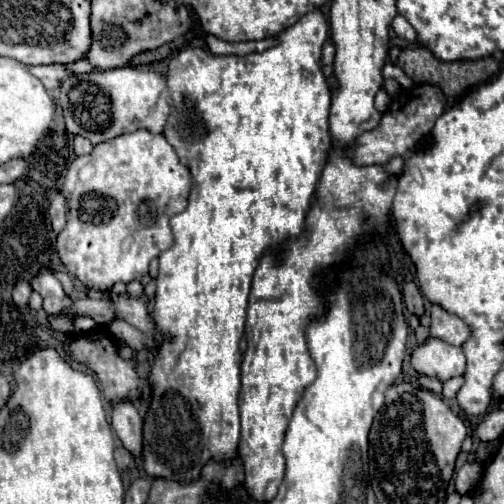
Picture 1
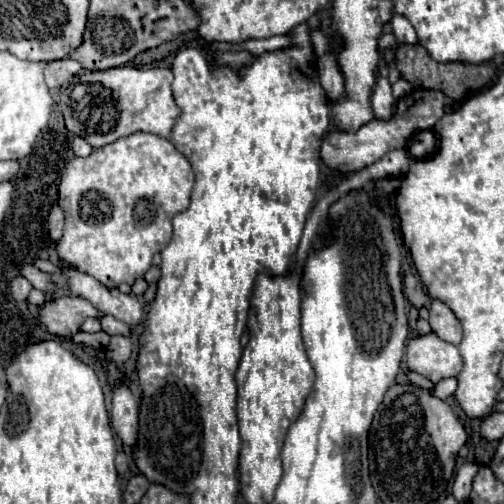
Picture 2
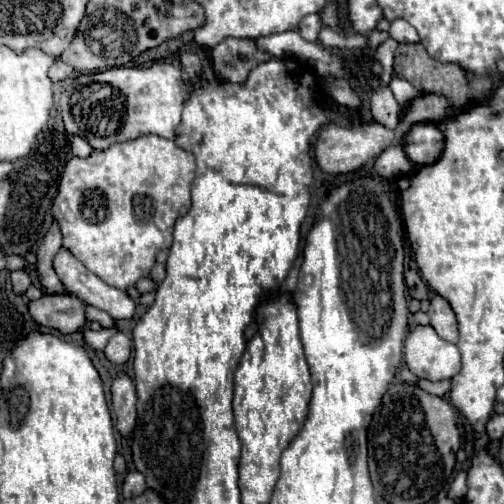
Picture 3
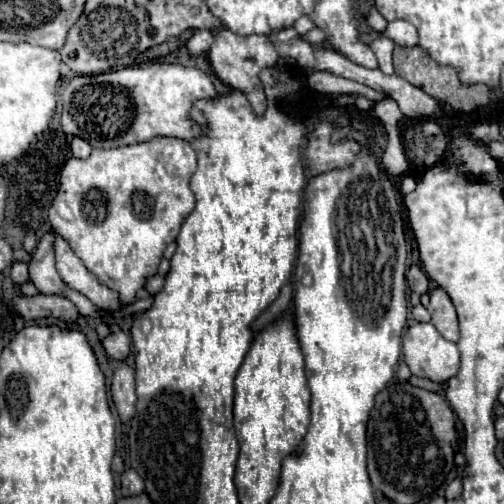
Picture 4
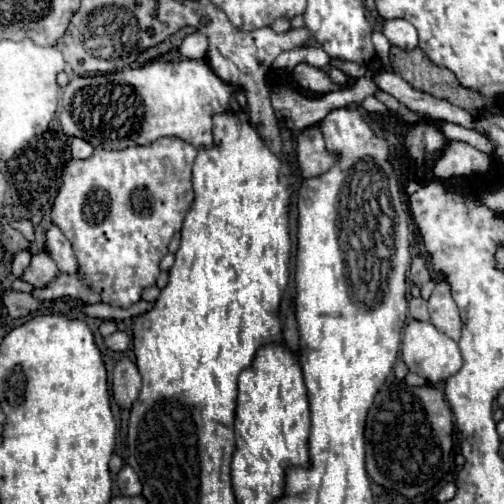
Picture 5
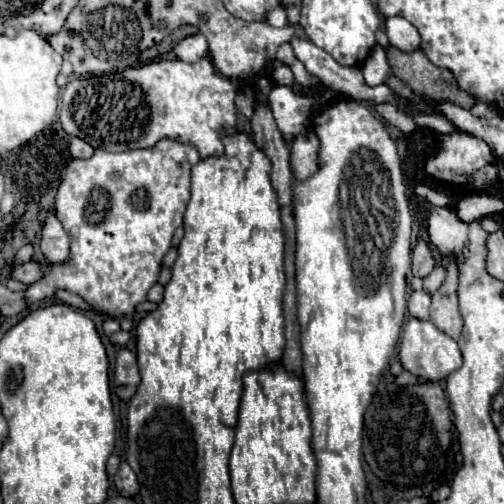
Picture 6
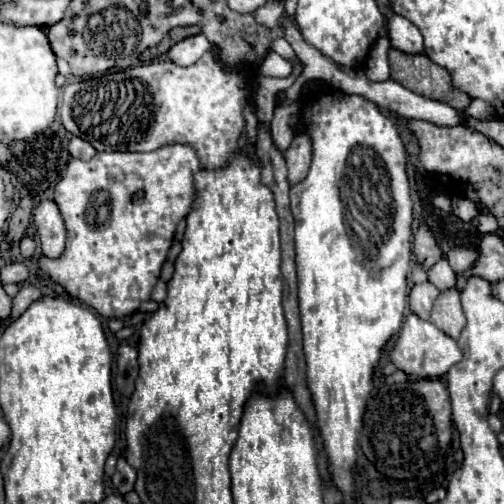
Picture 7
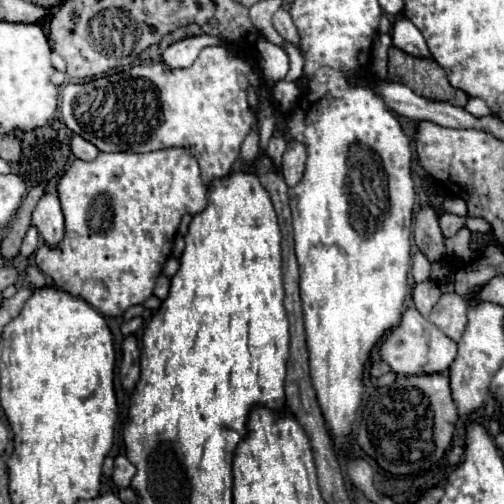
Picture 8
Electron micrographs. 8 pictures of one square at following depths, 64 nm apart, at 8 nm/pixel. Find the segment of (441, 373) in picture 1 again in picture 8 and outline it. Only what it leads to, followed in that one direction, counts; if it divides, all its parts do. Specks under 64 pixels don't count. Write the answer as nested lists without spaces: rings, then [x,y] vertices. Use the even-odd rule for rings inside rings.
[[[408,304],[408,308],[402,314],[402,320],[396,328],[384,334],[378,356],[382,362],[390,366],[392,372],[396,374],[428,374],[428,372],[446,372],[450,364],[454,362],[458,354],[456,342],[448,340],[432,322],[428,322],[414,304]]]

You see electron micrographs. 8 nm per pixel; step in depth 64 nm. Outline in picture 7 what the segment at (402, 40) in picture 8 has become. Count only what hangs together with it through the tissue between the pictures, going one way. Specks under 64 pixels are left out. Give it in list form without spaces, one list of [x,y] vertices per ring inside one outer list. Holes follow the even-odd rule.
[[[394,14],[388,20],[388,36],[390,36],[390,44],[402,52],[422,54],[422,50],[424,50],[420,30],[404,16]]]

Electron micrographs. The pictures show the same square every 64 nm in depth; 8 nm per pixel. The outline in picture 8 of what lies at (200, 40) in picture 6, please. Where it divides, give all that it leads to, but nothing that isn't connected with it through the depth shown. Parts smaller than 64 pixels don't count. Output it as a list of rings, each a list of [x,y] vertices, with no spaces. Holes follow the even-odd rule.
[[[192,36],[192,38],[178,40],[162,52],[162,62],[168,68],[188,68],[200,54],[200,48],[208,44],[218,44],[218,40],[210,36]]]

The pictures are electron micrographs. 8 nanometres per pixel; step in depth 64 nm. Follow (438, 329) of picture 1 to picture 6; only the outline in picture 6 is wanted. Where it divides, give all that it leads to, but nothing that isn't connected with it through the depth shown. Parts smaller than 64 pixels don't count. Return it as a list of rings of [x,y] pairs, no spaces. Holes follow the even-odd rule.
[[[452,256],[446,264],[448,276],[446,282],[432,294],[432,306],[430,306],[430,322],[440,328],[444,334],[458,340],[462,330],[462,316],[458,310],[458,260]]]

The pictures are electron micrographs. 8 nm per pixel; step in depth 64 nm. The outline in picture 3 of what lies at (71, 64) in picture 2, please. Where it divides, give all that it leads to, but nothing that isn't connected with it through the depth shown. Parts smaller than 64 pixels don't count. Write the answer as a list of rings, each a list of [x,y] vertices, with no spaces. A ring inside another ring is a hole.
[[[56,60],[56,64],[52,66],[50,76],[52,76],[52,82],[58,82],[58,80],[68,78],[72,72],[74,72],[74,70],[72,70],[72,68],[68,68],[68,64],[64,64],[62,60]]]

